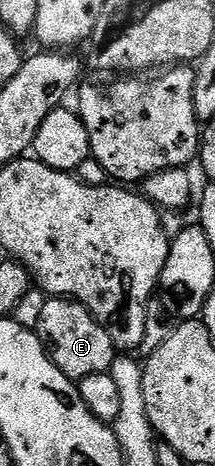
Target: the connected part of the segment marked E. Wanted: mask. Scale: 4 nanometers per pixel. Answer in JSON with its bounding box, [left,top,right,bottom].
[36,297,116,381]

